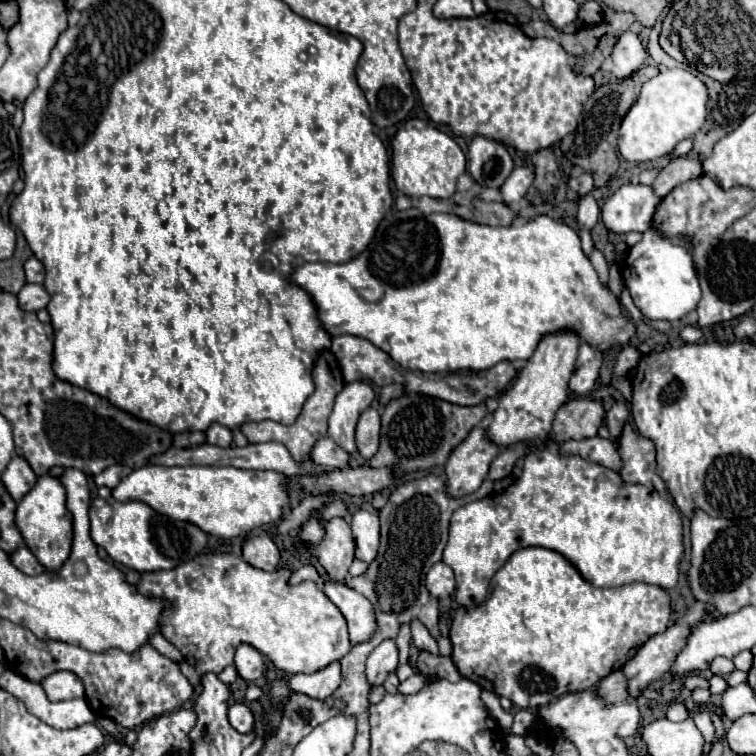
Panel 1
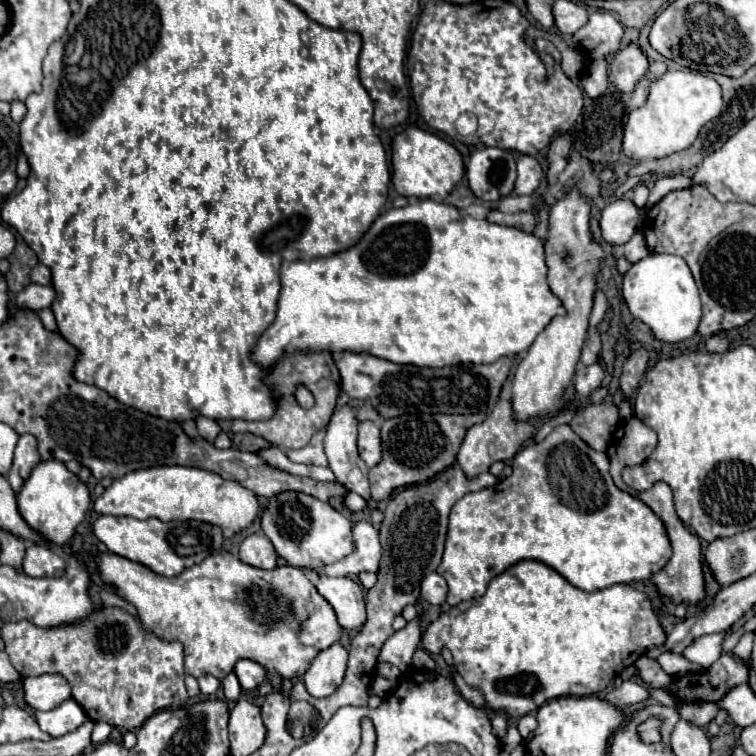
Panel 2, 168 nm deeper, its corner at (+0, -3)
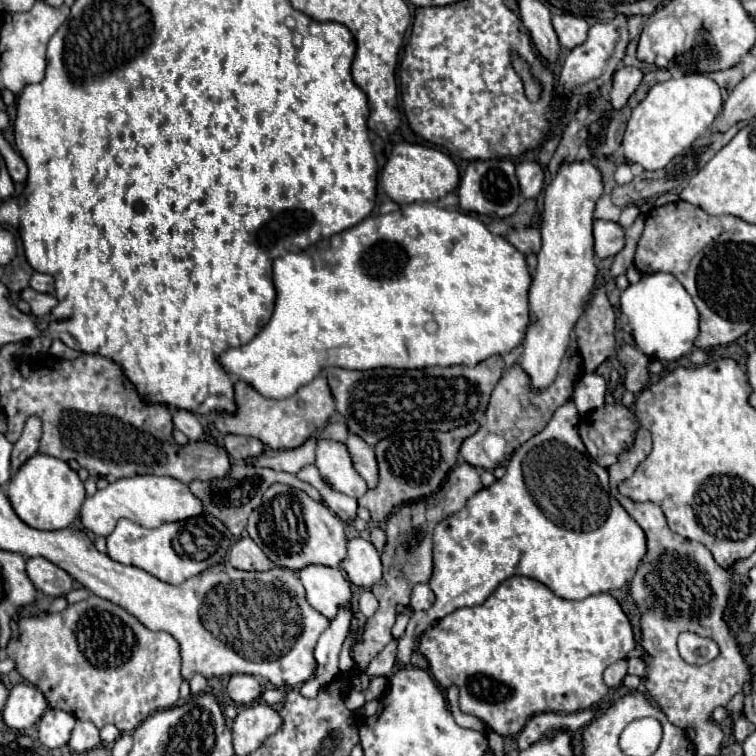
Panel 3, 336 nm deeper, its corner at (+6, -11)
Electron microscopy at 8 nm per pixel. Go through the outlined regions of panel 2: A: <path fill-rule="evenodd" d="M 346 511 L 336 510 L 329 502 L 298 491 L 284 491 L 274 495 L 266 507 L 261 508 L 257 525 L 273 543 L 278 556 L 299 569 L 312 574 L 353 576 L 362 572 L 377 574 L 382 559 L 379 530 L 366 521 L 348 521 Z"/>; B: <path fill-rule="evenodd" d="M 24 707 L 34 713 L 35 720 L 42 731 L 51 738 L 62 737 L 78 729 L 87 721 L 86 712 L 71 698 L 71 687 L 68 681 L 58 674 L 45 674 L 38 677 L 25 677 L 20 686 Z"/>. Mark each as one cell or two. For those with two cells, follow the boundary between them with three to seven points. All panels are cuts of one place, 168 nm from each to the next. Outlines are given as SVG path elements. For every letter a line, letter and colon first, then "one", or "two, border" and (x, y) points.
A: two, border (354, 521), (351, 527), (353, 541), (351, 551), (343, 558), (326, 564), (317, 572)
B: two, border (70, 698), (66, 698), (60, 704), (48, 710), (36, 710), (33, 712)

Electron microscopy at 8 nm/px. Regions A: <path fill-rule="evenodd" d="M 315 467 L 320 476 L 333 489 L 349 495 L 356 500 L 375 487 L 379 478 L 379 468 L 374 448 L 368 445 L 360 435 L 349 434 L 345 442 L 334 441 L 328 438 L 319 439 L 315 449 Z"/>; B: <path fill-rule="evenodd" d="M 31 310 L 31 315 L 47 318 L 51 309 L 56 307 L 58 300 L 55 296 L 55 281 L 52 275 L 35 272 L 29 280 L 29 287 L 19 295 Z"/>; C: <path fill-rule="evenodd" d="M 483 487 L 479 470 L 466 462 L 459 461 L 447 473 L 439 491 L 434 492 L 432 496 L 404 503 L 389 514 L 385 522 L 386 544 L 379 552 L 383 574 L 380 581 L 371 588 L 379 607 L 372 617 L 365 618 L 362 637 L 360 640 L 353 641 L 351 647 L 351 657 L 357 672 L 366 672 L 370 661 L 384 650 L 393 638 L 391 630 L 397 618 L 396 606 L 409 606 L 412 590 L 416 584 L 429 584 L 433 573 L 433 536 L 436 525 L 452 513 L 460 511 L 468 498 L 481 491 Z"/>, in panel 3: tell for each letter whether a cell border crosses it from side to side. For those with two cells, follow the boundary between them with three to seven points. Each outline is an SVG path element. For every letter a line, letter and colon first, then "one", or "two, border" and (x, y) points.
A: two, border (345, 442), (353, 468), (369, 487)
B: two, border (29, 285), (32, 289), (40, 292), (54, 294)
C: one

